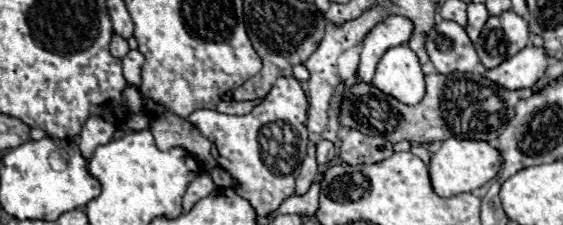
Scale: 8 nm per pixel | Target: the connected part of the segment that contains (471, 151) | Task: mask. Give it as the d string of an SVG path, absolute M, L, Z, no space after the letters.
M446 139L442 147L430 159L432 187L440 197L454 197L460 193L474 191L496 177L500 171L500 153L486 141L472 139Z

